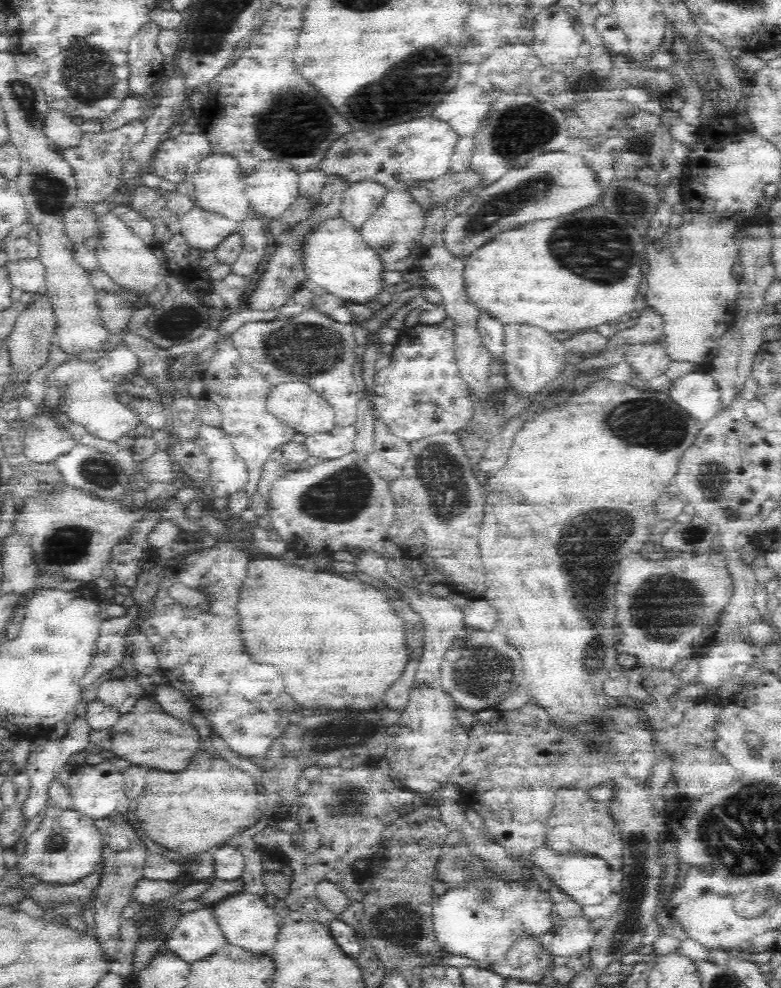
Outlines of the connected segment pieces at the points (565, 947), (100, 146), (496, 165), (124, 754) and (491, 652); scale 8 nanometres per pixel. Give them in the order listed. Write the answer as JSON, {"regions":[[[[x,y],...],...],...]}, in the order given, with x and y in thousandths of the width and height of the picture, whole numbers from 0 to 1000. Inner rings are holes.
{"regions":[[[[746,926],[730,929],[711,944],[709,951],[702,957],[703,966],[725,971],[732,968],[752,967],[763,945]]],[[[169,121],[149,132],[129,132],[125,135],[108,135],[102,146],[95,150],[74,151],[77,159],[92,169],[99,186],[99,198],[113,207],[120,204],[133,204],[151,193],[151,178],[156,168],[165,160],[169,149],[177,146],[186,135],[186,126],[179,121]]],[[[633,93],[629,99],[627,111],[606,138],[603,171],[615,177],[615,189],[640,182],[653,171],[671,170],[684,158],[732,151],[732,139],[721,111],[673,95]]],[[[190,703],[175,706],[168,720],[154,723],[146,735],[140,737],[140,751],[141,759],[149,766],[210,781],[233,781],[233,777],[243,773],[251,761],[256,761],[254,739],[246,733],[230,731],[225,726],[213,723]]],[[[603,638],[597,640],[594,646],[586,646],[580,650],[576,658],[569,663],[563,672],[563,695],[576,705],[579,713],[584,713],[584,719],[615,721],[615,719],[635,718],[643,709],[648,709],[656,700],[663,700],[668,696],[668,668],[663,664],[663,658],[658,654],[650,654],[648,644],[640,638]]]]}

